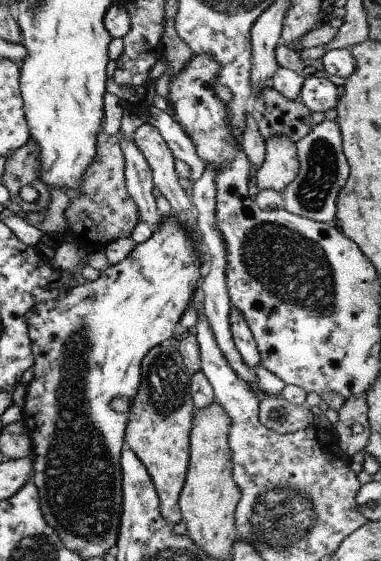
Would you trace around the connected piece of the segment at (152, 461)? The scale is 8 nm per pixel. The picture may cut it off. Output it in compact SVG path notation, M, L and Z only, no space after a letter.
M176 341L152 347L142 359L140 385L127 412L124 435L125 447L133 450L150 473L166 522L174 524L182 519L178 501L189 467L190 431L195 408L191 385L192 372L185 365Z

